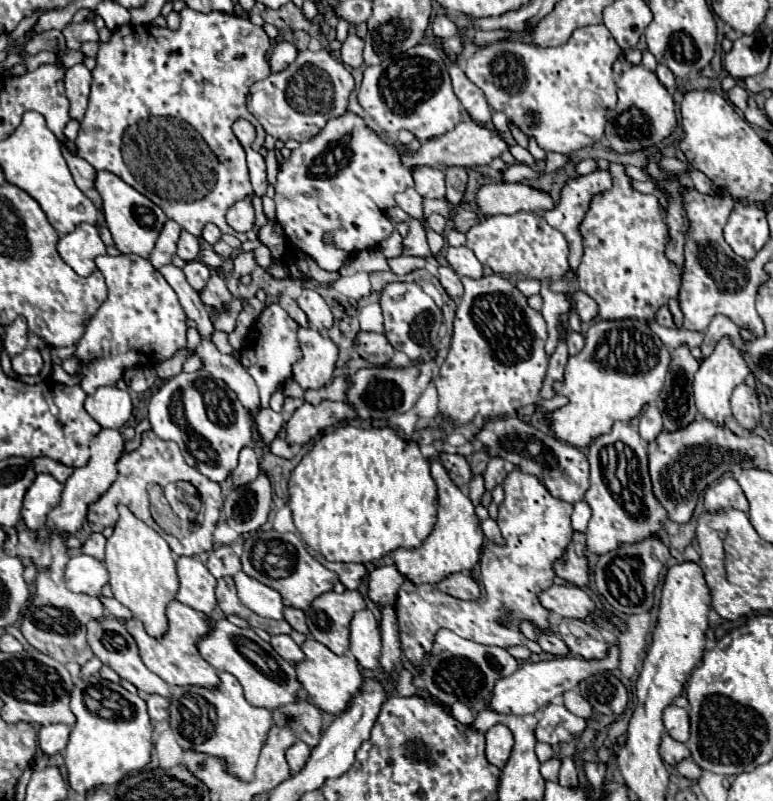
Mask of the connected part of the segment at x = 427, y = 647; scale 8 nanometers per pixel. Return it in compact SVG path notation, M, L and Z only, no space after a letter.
M521 471L509 473L503 489L505 499L499 505L497 525L507 545L497 547L487 543L481 553L479 563L483 567L483 585L487 591L485 599L461 601L441 593L435 585L413 585L411 581L405 581L397 593L395 611L401 649L419 673L423 671L423 657L431 651L433 637L441 627L475 643L497 647L521 645L521 619L531 621L539 629L549 627L549 611L541 607L537 593L553 583L555 573L551 565L563 555L565 545L569 545L569 537L573 535L573 505L551 497L551 493L541 485L541 481L537 481L537 477L529 477Z

